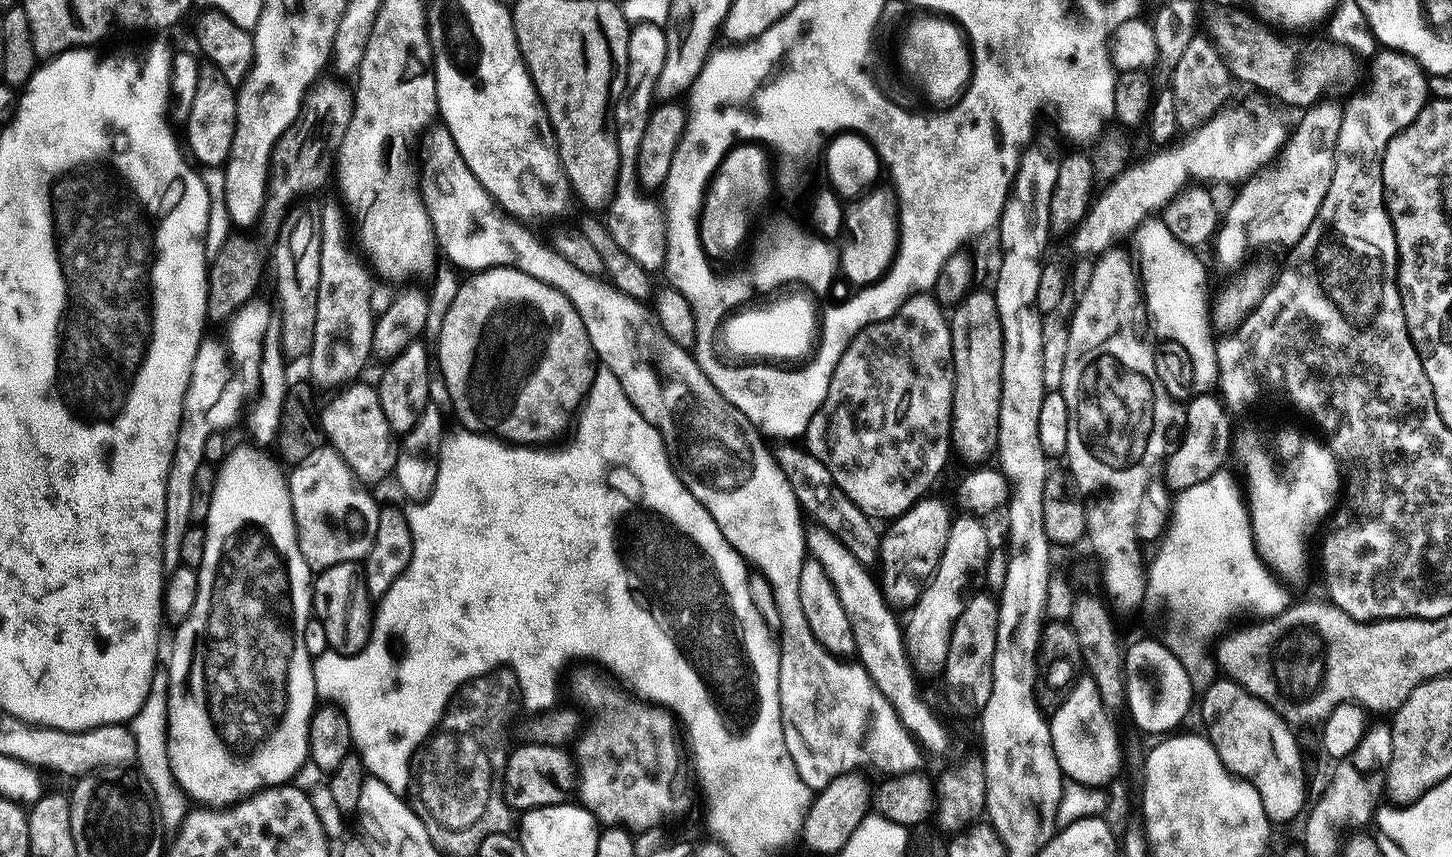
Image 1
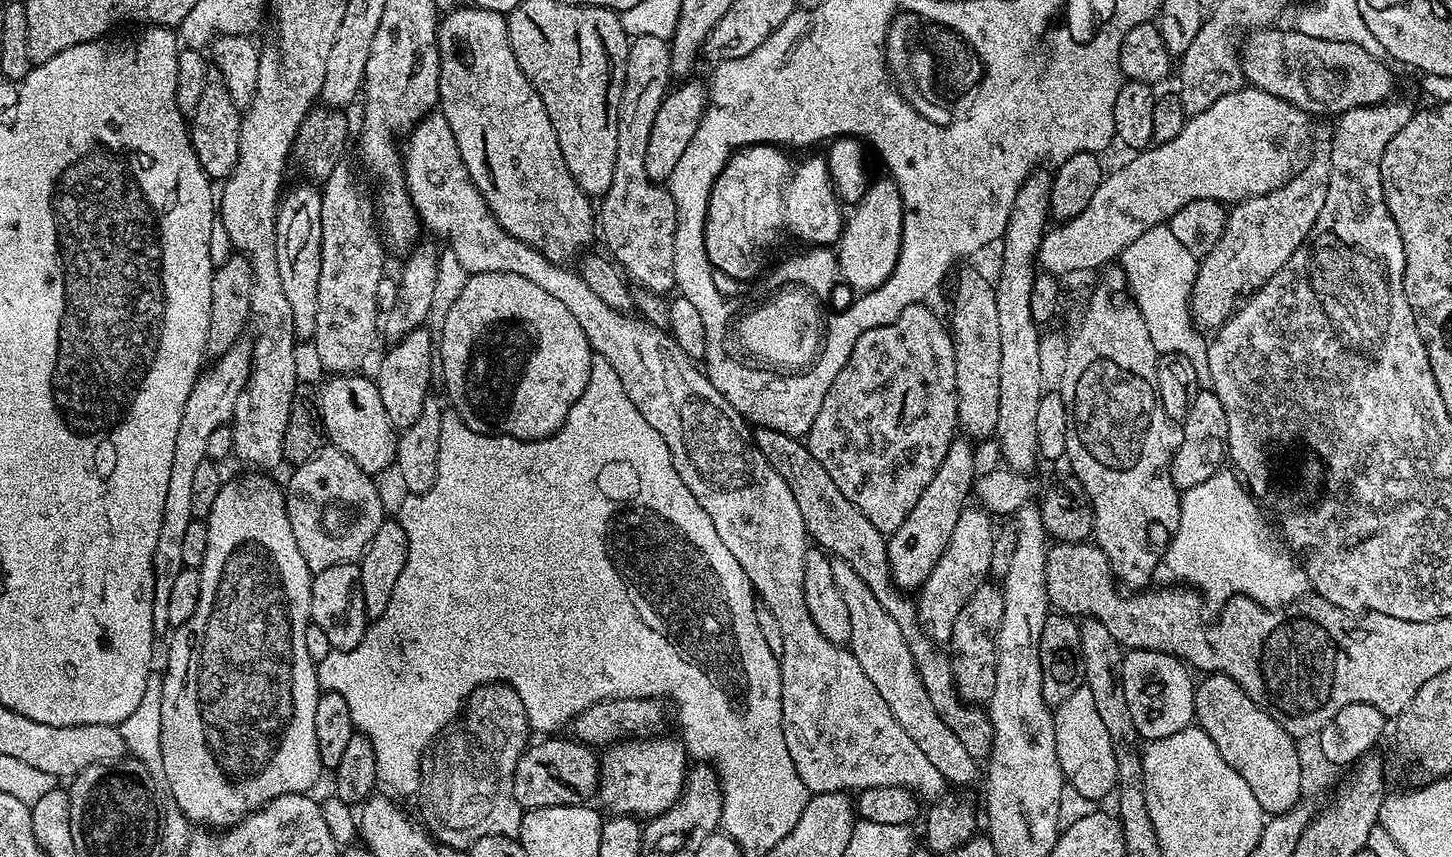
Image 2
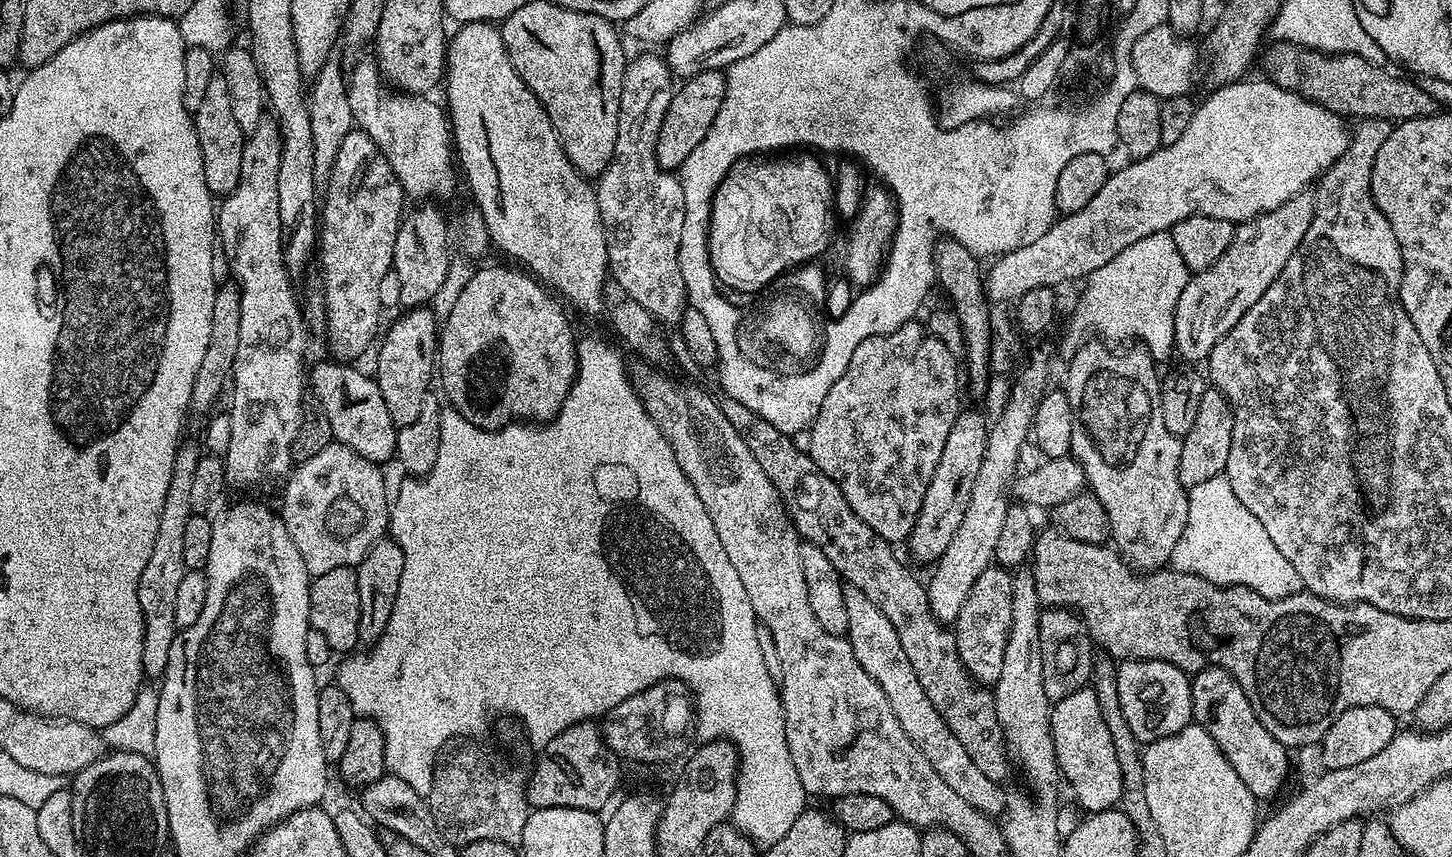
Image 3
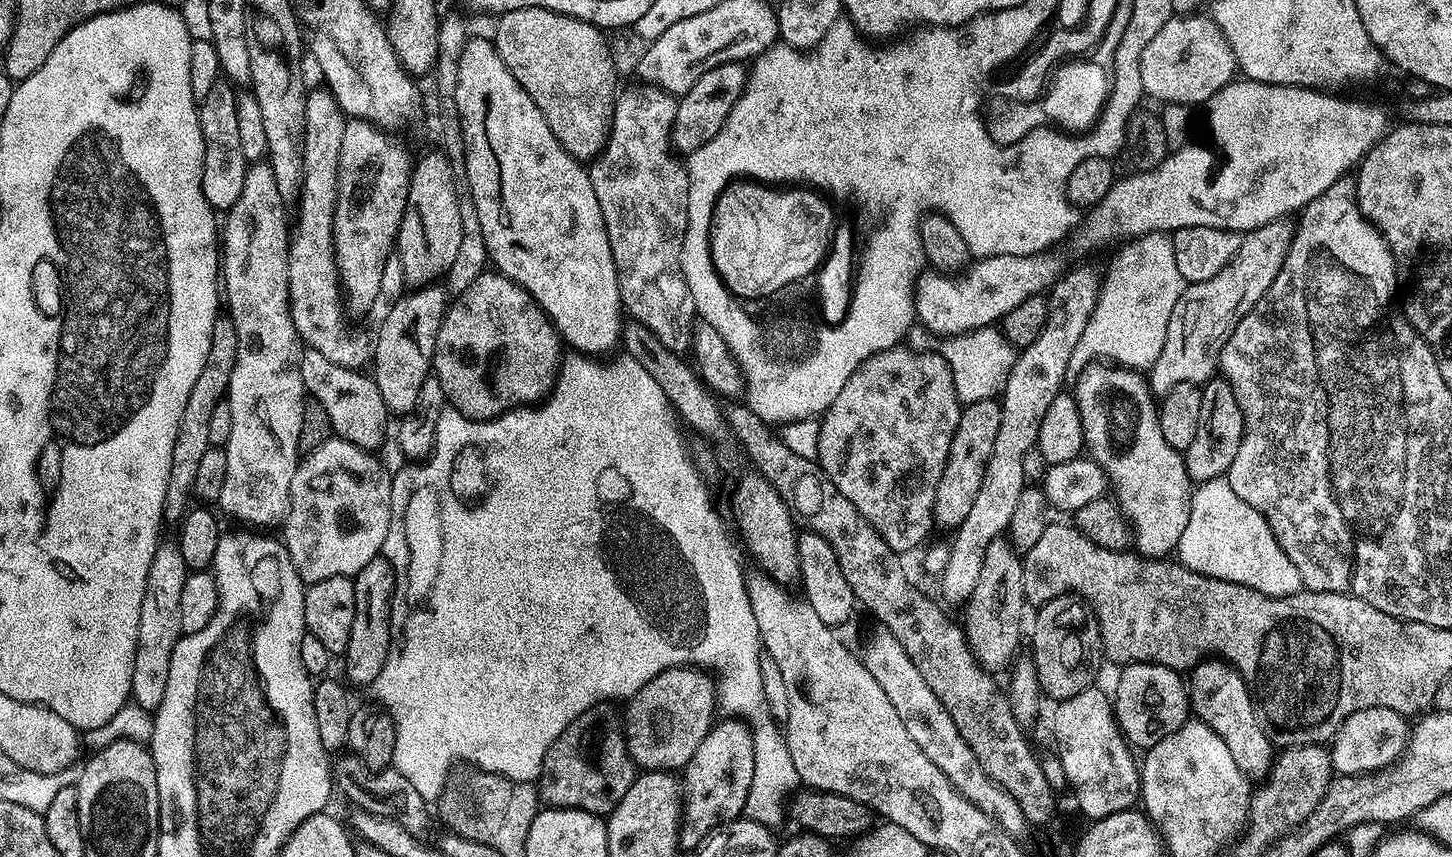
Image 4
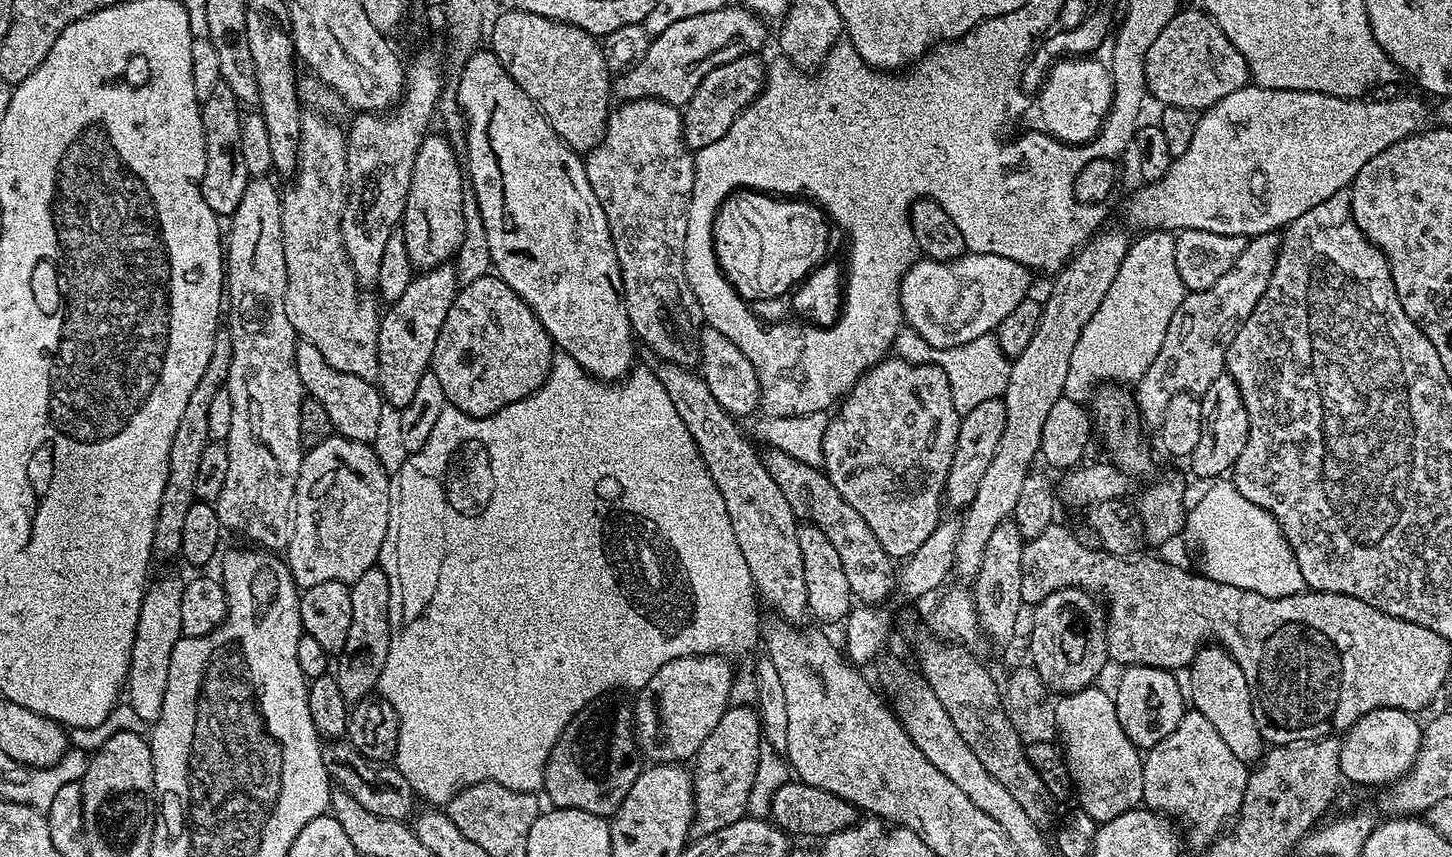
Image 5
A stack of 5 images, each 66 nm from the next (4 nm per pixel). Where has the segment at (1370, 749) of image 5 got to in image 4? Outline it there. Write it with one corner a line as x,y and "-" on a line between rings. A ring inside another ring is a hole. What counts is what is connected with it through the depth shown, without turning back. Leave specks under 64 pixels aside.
1366,707
1348,715
1332,736
1329,745
1333,771
1339,775
1360,775
1389,766
1404,752
1409,727
1407,719
1385,707

